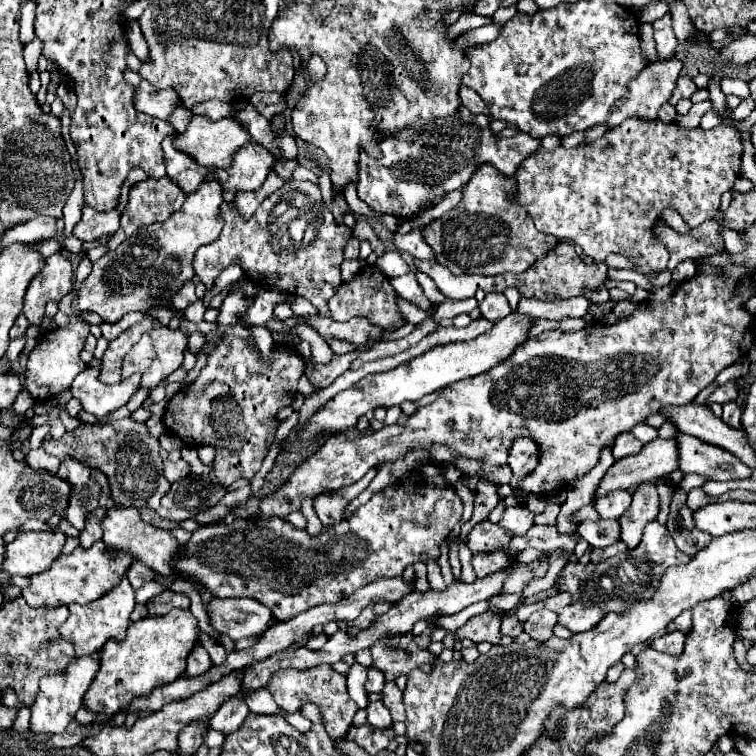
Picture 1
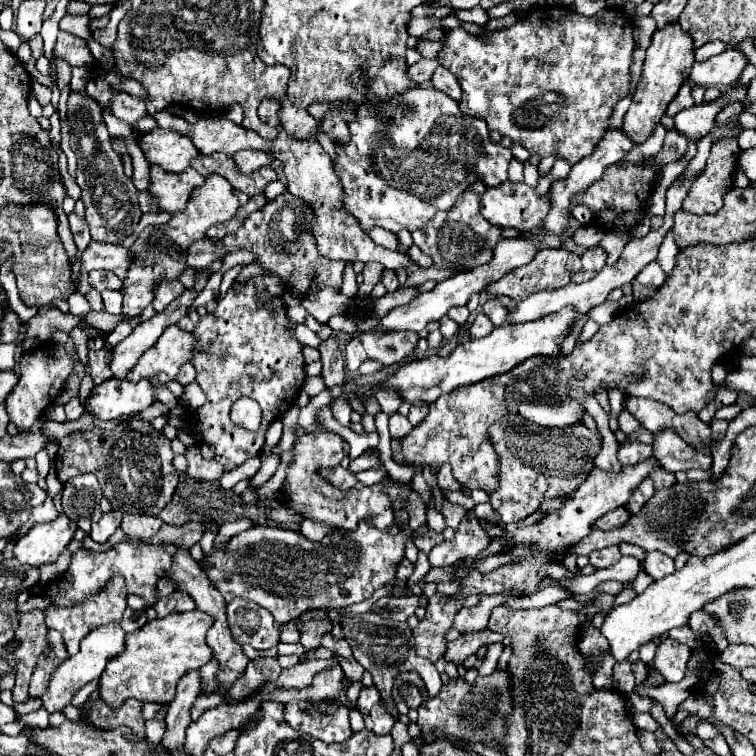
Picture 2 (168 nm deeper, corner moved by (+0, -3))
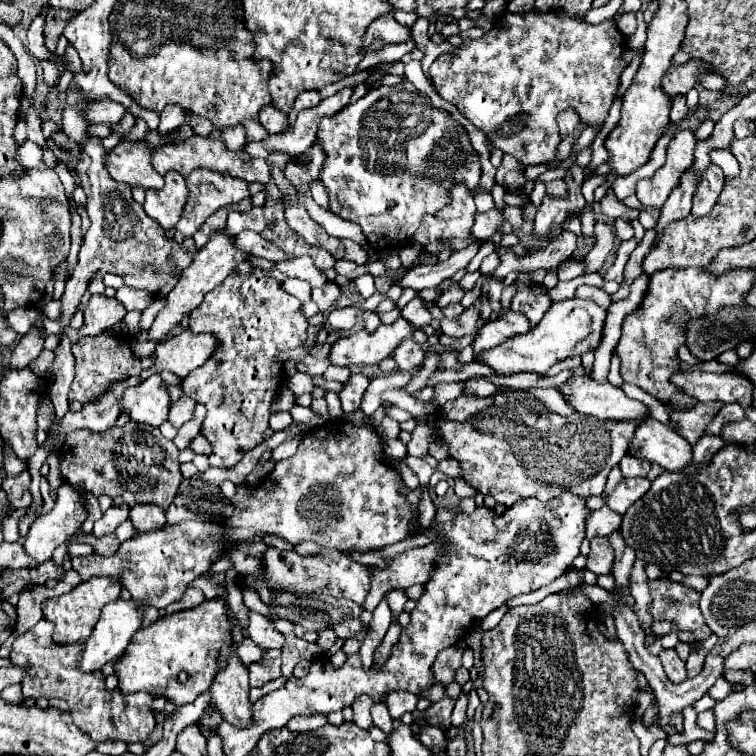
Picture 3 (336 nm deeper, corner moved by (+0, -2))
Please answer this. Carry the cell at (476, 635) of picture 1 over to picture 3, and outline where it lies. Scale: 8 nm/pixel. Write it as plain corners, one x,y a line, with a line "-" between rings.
459,645
447,647
439,653
437,661
435,661
435,679
449,685
455,681
455,671
461,667
461,659
463,659
463,649

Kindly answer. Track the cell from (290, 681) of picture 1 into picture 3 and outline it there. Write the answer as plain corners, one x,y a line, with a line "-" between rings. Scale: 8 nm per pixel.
297,715
287,723
287,727
295,733
305,733
305,731
315,731
315,729
323,727
323,723
325,723
323,715
315,715
315,717
299,717

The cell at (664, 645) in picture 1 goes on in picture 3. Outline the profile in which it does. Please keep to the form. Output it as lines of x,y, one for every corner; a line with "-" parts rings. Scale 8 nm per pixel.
663,649
659,653
659,659
663,663
663,669
667,673
667,677
673,681
673,683
681,683
687,679
687,667
685,667
685,661
679,659
677,651
675,649

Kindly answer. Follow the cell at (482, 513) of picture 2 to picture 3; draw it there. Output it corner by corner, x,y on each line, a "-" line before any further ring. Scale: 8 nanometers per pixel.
462,478
455,480
454,491
461,498
474,498
476,495
475,489

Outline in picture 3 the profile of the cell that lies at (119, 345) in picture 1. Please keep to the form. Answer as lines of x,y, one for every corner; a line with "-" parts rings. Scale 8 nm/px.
219,231
219,233
213,233
211,239
207,241
205,247
201,247
195,257
193,257
193,263
181,273
177,285
173,287
173,291
167,295
167,301
165,301
165,307
159,311
159,315
155,317
151,329
147,331
149,333
149,339
153,341
159,341
161,337
165,337
173,327
177,327
183,319
185,313
191,313
195,307
201,305
205,293
209,293
211,289
215,289
217,285
221,285
225,281
225,277
239,265
247,259
247,253
245,251
239,251
233,247
233,237
227,237
227,233

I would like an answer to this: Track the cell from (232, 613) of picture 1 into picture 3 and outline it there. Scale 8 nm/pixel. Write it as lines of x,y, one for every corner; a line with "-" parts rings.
249,611
247,635
261,647
261,651
269,651
273,647
283,647
283,643
285,643
283,635
273,627
273,623
265,615
259,615
257,611

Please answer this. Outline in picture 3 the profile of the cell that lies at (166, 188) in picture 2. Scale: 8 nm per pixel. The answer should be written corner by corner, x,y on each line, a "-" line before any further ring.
169,171
165,173
165,187
163,189
147,189
145,195
145,213
159,221
163,229
173,229
183,215
185,203
189,197
189,189
185,177
181,173

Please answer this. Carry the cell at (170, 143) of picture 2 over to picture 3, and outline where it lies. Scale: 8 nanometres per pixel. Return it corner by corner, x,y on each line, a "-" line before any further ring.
121,141
107,155
107,167
115,181
159,189
165,185
161,173
151,163
153,147
145,141

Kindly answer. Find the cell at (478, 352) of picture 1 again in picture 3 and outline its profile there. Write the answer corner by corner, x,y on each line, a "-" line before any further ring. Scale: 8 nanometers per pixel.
577,297
551,303
551,309
543,315
543,321
535,329
523,335
509,337
507,341
483,351
475,361
489,365
495,373
547,373
549,367
553,367
557,361
583,355
587,349
595,349
601,341
605,315
607,311
603,307

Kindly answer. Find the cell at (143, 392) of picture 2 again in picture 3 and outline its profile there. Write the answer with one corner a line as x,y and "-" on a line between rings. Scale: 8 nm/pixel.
159,375
147,377
135,387
127,387
117,401
121,411
127,411
133,421
159,427
169,413
169,393

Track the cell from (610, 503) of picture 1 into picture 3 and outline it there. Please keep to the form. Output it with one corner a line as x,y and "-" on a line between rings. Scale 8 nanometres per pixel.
601,507
601,509
593,511
591,517
587,519
587,539
599,537
599,535
607,537
613,531
617,531
619,525
621,525
621,515
607,507

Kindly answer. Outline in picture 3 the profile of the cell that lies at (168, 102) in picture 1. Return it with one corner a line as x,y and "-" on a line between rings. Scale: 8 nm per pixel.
103,97
103,99
95,99
89,107
87,107
87,119
93,123
109,123
115,125
119,123
119,119
123,119
123,115
127,113
127,107
113,101
111,97

